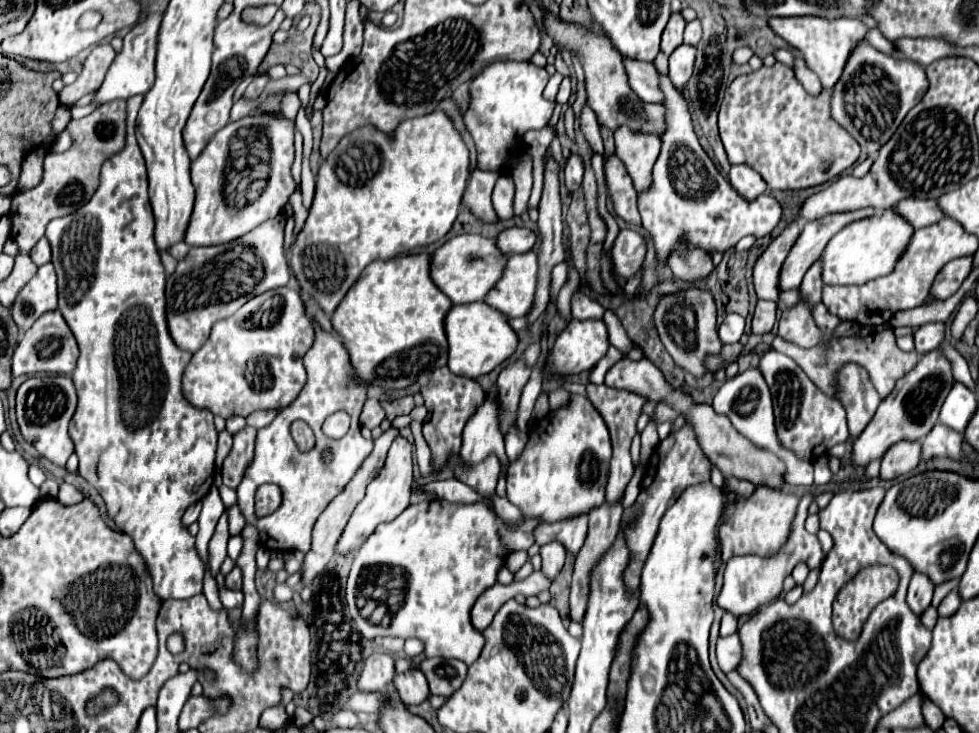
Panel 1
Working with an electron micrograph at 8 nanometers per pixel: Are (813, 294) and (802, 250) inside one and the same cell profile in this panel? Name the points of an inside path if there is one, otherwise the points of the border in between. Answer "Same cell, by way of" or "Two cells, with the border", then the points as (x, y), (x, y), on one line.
Two cells, with the border (801, 287), (808, 268), (814, 262), (821, 259)

